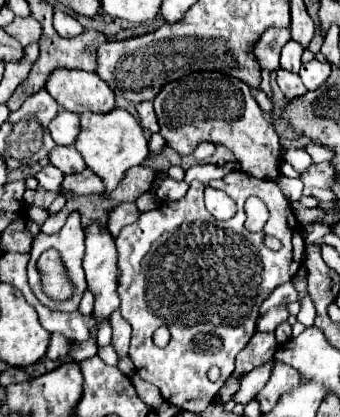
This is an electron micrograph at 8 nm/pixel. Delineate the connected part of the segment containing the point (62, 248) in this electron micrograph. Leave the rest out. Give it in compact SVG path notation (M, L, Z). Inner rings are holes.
M70 214L70 218L68 218L68 222L66 222L66 226L58 232L58 234L52 234L52 236L48 236L48 234L44 234L44 232L40 232L38 234L38 238L34 238L34 246L32 246L32 250L30 250L30 262L27 264L27 276L28 282L30 282L30 288L32 288L32 292L36 294L36 298L44 304L44 306L50 306L52 310L62 310L62 308L68 308L68 310L76 310L78 308L78 304L80 304L80 298L82 298L82 292L86 290L86 280L84 280L84 270L82 270L82 258L84 258L85 254L85 233L81 228L81 218L80 214ZM54 248L56 249L60 256L62 256L62 264L64 264L64 268L67 270L67 275L74 284L74 292L72 292L72 298L70 300L64 300L64 302L56 302L54 298L50 298L50 296L46 296L44 292L42 292L42 284L40 272L38 272L38 268L36 268L36 262L38 262L38 258L44 250Z

